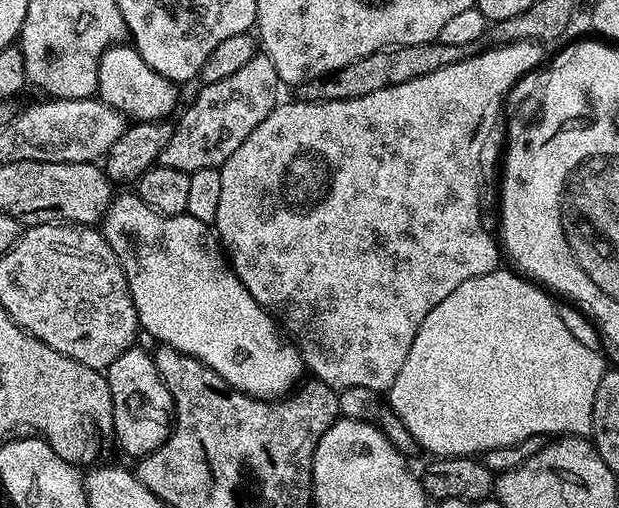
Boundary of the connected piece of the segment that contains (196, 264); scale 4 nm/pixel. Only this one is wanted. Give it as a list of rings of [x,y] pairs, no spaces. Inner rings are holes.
[[[130,191],[111,199],[102,215],[100,231],[126,275],[126,289],[130,291],[134,309],[138,312],[141,331],[152,334],[159,345],[196,358],[220,374],[230,387],[259,399],[280,398],[303,379],[304,365],[297,344],[238,281],[221,243],[204,222],[185,214],[162,216]]]

